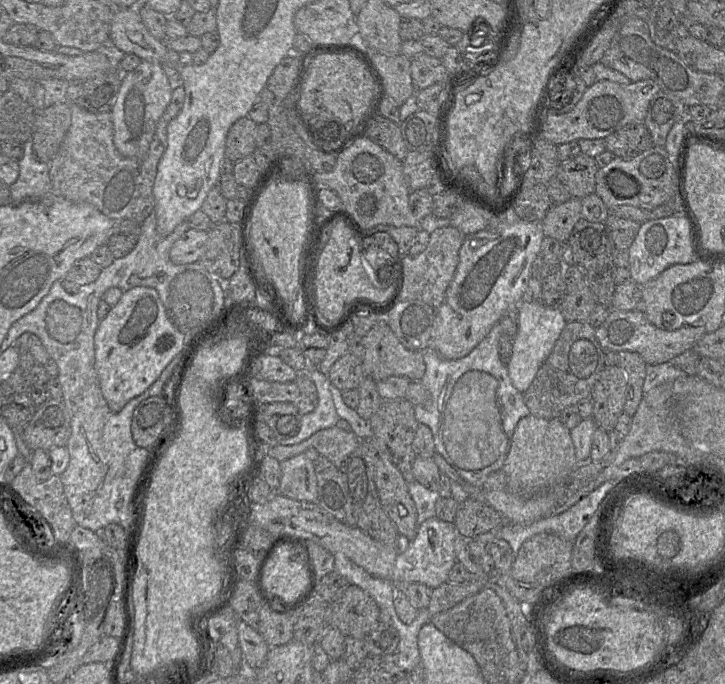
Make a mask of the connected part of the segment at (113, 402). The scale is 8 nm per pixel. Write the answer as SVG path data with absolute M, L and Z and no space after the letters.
M138 286L124 291L120 300L99 322L95 336L95 368L102 394L114 412L119 412L134 397L142 394L160 376L164 368L183 347L184 334L170 321L158 292L151 287Z

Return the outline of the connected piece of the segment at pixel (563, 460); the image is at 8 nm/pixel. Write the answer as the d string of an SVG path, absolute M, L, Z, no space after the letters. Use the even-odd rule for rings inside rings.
M529 414L518 421L501 470L507 477L511 492L535 495L553 487L557 481L565 483L579 464L570 430L558 418L544 419Z

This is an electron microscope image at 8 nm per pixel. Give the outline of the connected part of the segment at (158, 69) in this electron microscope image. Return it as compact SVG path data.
M142 60L134 70L122 73L120 89L111 110L113 142L122 156L143 158L146 155L157 123L171 101L172 92L161 63Z

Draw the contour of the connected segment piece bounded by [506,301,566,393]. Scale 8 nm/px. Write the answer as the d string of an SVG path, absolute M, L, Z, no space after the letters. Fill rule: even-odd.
M540 301L520 302L518 306L518 330L513 337L512 354L506 365L513 386L525 392L539 368L551 353L556 340L566 325L559 308L550 308Z

